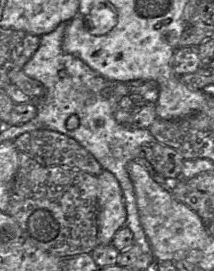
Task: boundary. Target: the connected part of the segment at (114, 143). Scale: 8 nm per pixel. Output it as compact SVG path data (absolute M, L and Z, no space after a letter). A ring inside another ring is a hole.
M62 22L52 32L40 36L37 51L22 68L26 75L41 82L46 89L43 98L33 101L37 106L36 119L43 129L56 131L75 139L95 157L104 170L111 172L117 178L127 213L125 226L133 233L134 244L144 253L152 254L151 245L140 223L135 190L127 165L138 158L141 145L151 146L156 139L147 128L129 128L118 123L114 114L120 108L121 98L130 93L141 94L146 103L156 103L159 96L158 84L146 80L120 82L107 79L78 57L64 52L62 42L67 24L68 22ZM71 115L78 116L79 126L69 130L66 122Z

